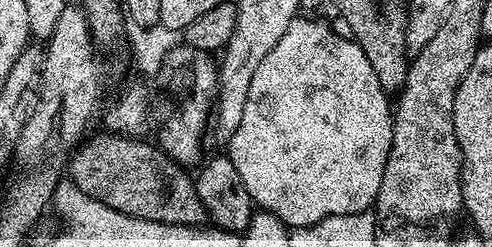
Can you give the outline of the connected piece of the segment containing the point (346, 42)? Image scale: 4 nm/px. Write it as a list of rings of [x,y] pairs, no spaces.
[[[293,19],[291,25],[287,25],[287,33],[279,37],[275,49],[271,49],[271,53],[267,53],[267,57],[259,61],[259,69],[255,69],[255,75],[251,77],[251,89],[247,89],[243,119],[239,121],[239,127],[235,129],[227,144],[229,160],[233,162],[235,169],[239,169],[239,177],[243,177],[243,185],[247,185],[247,193],[254,204],[260,210],[270,211],[275,217],[279,217],[290,229],[310,227],[332,215],[358,215],[361,211],[369,211],[374,206],[383,181],[385,166],[388,165],[394,120],[390,96],[383,89],[383,85],[379,85],[375,69],[371,69],[371,61],[367,61],[367,53],[363,53],[356,39],[342,35],[336,35],[327,24],[316,23],[313,19]]]

